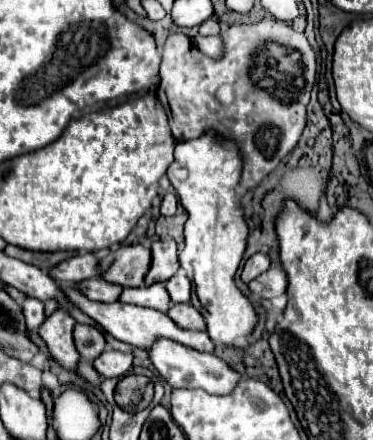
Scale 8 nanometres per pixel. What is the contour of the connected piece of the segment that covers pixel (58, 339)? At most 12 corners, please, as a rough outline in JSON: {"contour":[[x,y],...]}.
{"contour":[[53,312],[39,328],[51,358],[77,372],[75,320]]}

